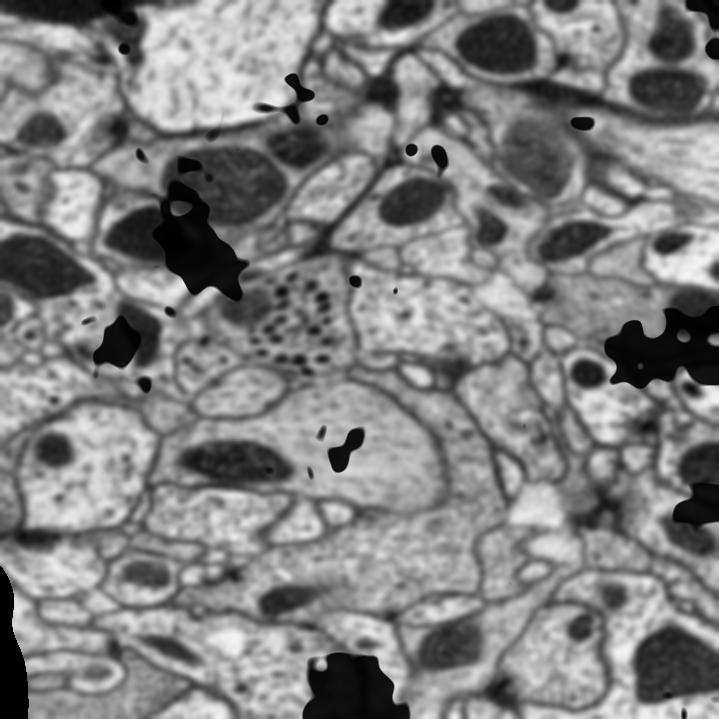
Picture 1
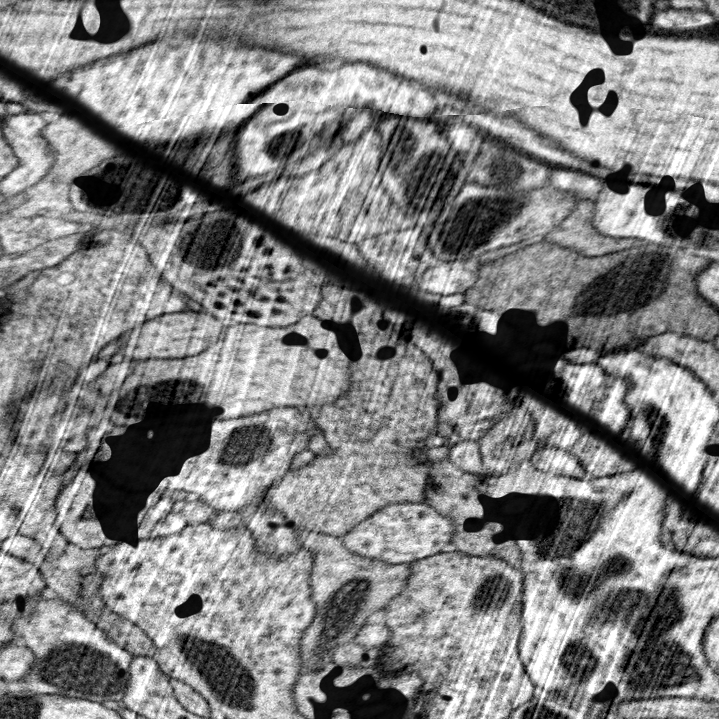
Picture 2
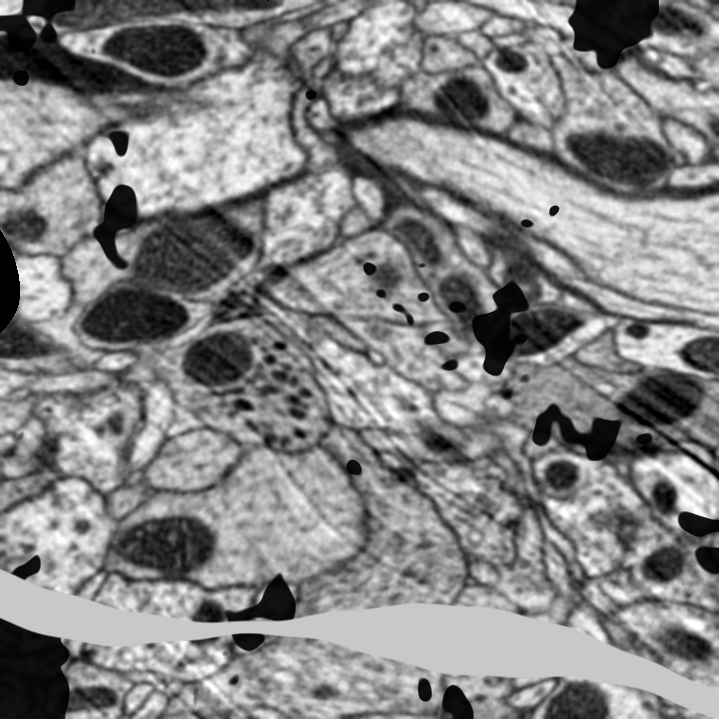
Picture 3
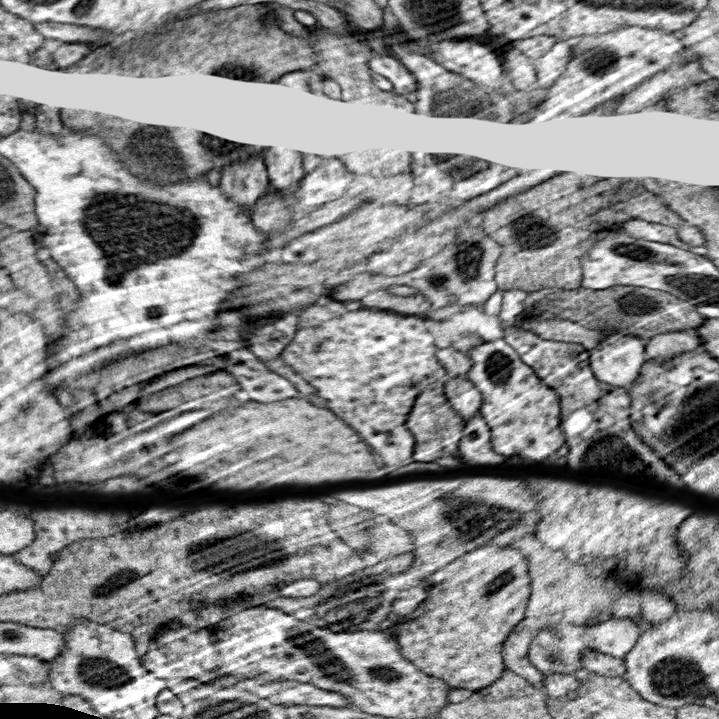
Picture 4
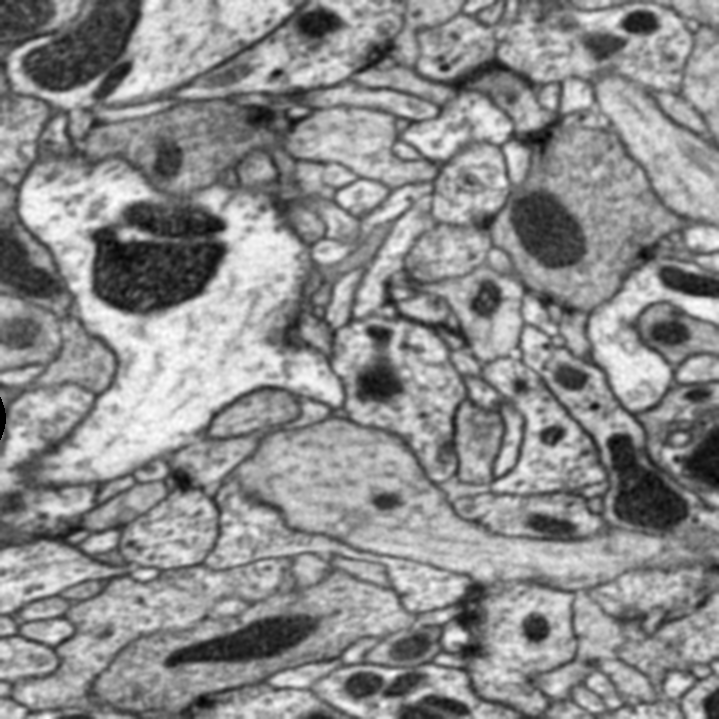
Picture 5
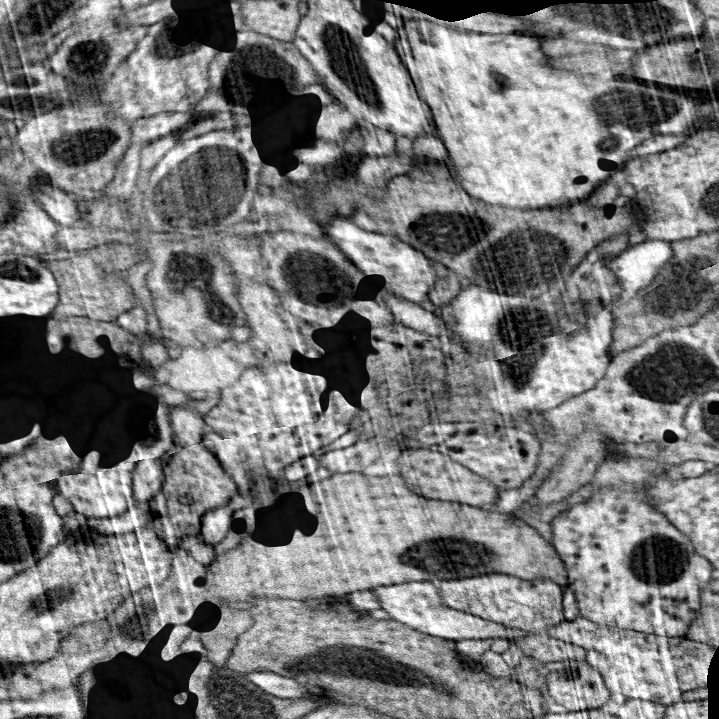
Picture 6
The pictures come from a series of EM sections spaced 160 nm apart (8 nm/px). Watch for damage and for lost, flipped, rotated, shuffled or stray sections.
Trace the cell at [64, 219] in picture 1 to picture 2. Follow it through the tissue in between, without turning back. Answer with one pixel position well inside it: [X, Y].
[25, 130]

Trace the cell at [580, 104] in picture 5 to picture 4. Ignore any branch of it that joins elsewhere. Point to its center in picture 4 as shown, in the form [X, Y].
[549, 67]

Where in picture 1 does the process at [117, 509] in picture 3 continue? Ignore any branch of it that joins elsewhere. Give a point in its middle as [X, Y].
[162, 414]

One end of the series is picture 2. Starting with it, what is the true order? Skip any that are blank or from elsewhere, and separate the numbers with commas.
2, 3, 1, 6, 4, 5

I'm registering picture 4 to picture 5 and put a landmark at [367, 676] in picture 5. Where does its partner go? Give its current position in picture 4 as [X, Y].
[303, 630]

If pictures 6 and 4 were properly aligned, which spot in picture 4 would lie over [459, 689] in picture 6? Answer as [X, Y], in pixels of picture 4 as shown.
[147, 551]

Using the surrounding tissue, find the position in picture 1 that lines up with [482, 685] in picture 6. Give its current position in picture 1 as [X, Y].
[237, 592]

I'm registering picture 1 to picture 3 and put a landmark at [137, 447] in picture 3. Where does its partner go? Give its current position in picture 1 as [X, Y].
[162, 381]

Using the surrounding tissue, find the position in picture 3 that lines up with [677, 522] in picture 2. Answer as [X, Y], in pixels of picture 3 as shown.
[693, 668]

